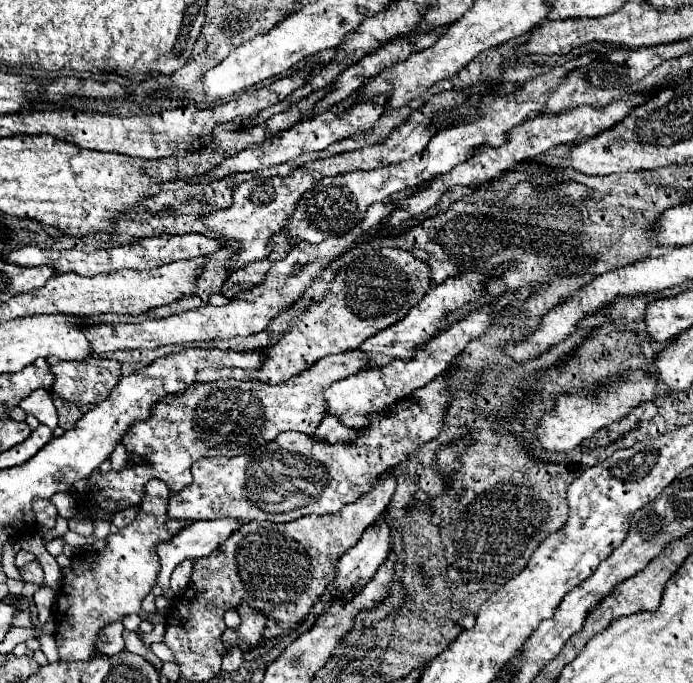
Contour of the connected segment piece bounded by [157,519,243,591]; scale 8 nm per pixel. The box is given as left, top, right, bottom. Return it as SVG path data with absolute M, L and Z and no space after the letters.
M215 519L215 521L195 521L185 527L171 541L161 543L157 547L161 559L161 571L157 577L157 585L163 591L169 591L169 579L173 569L185 559L207 557L215 551L231 533L235 533L243 523L239 519Z

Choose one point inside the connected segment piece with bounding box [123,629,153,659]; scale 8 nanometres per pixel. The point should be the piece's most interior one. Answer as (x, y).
(132, 640)

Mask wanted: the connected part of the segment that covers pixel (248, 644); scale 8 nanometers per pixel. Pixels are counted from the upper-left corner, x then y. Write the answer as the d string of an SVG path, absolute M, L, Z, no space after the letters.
M241 603L237 607L237 611L241 617L241 625L237 629L227 629L221 635L221 641L223 641L227 651L231 647L239 647L243 653L247 653L253 647L263 643L263 631L265 631L267 615L257 611L257 609L251 609L247 603Z

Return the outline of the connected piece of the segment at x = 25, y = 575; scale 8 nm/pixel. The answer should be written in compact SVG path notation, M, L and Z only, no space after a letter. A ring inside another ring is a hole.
M31 561L27 563L25 567L21 567L21 579L25 583L35 583L35 585L41 585L43 583L43 569L39 565L39 561Z

